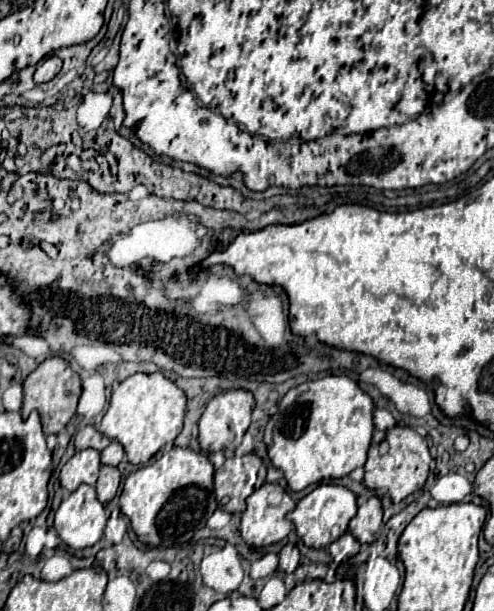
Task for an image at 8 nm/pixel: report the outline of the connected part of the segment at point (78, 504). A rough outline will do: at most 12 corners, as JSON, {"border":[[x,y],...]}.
{"border":[[81,484],[53,528],[69,548],[101,540],[107,512]]}

